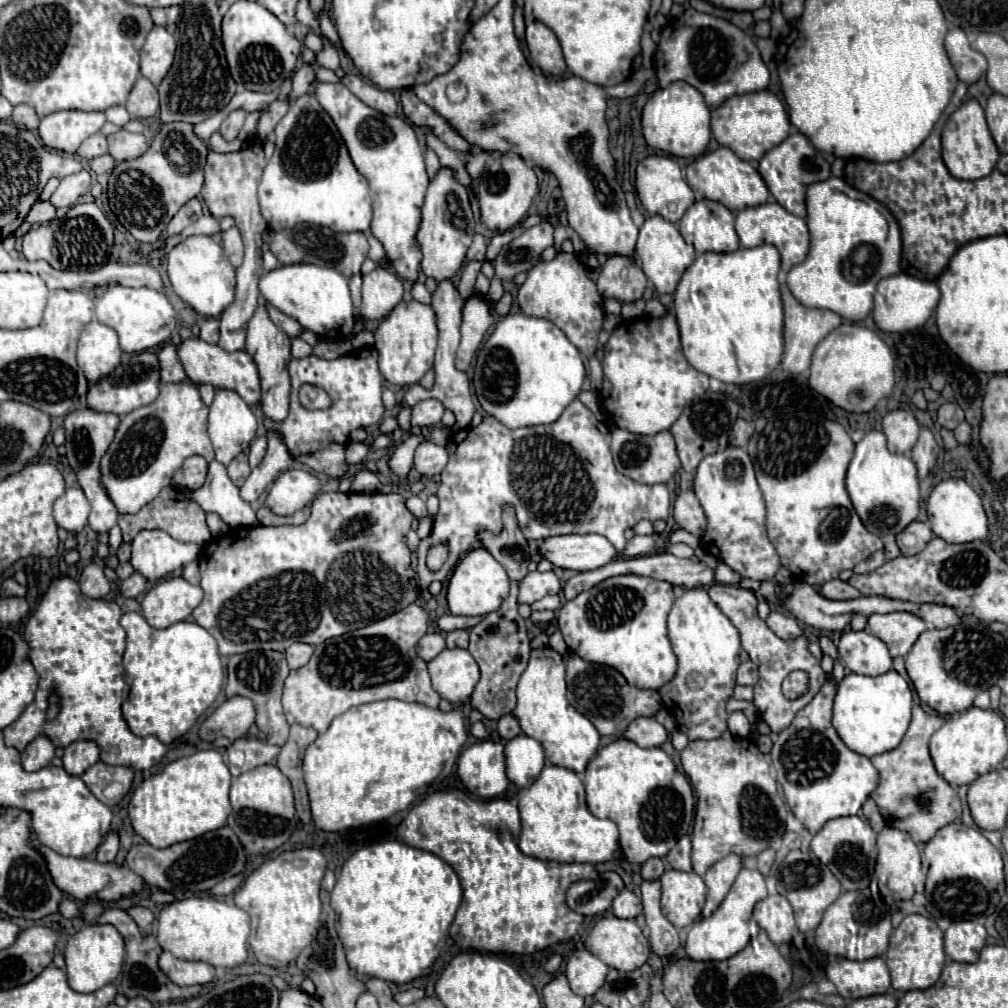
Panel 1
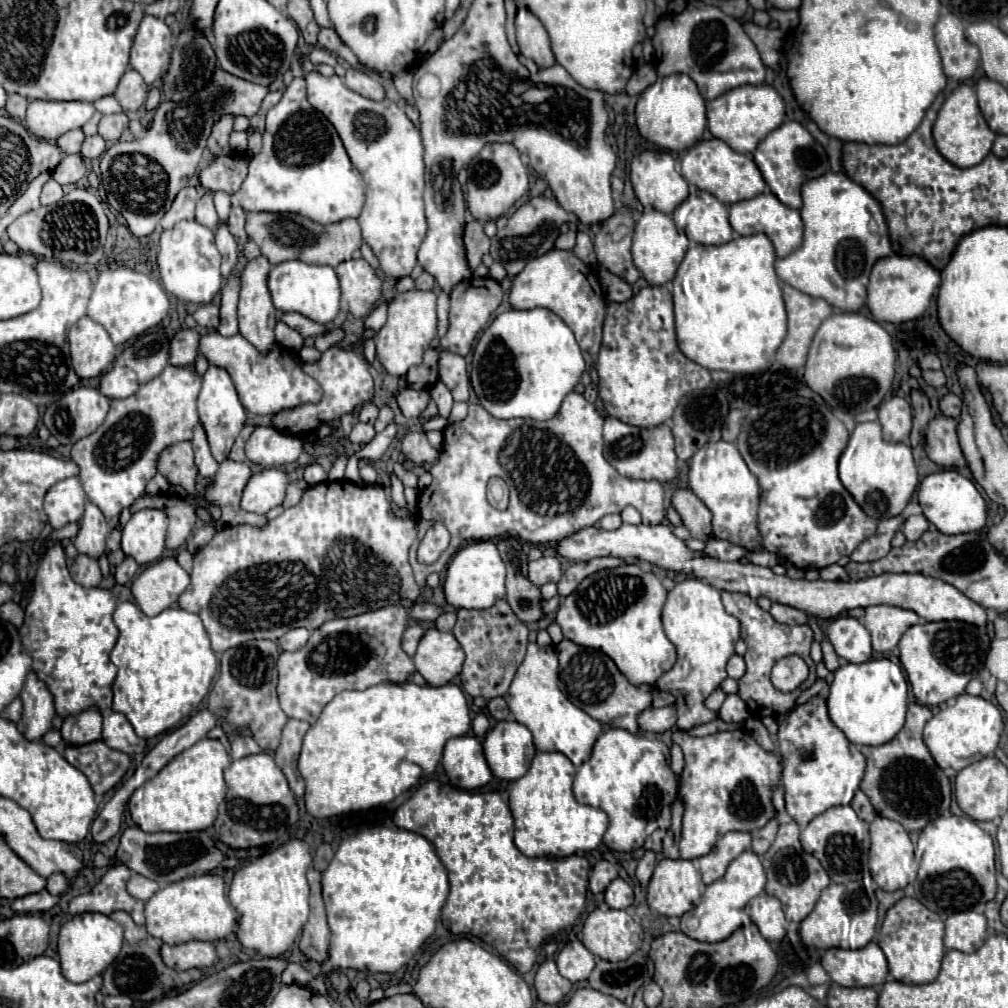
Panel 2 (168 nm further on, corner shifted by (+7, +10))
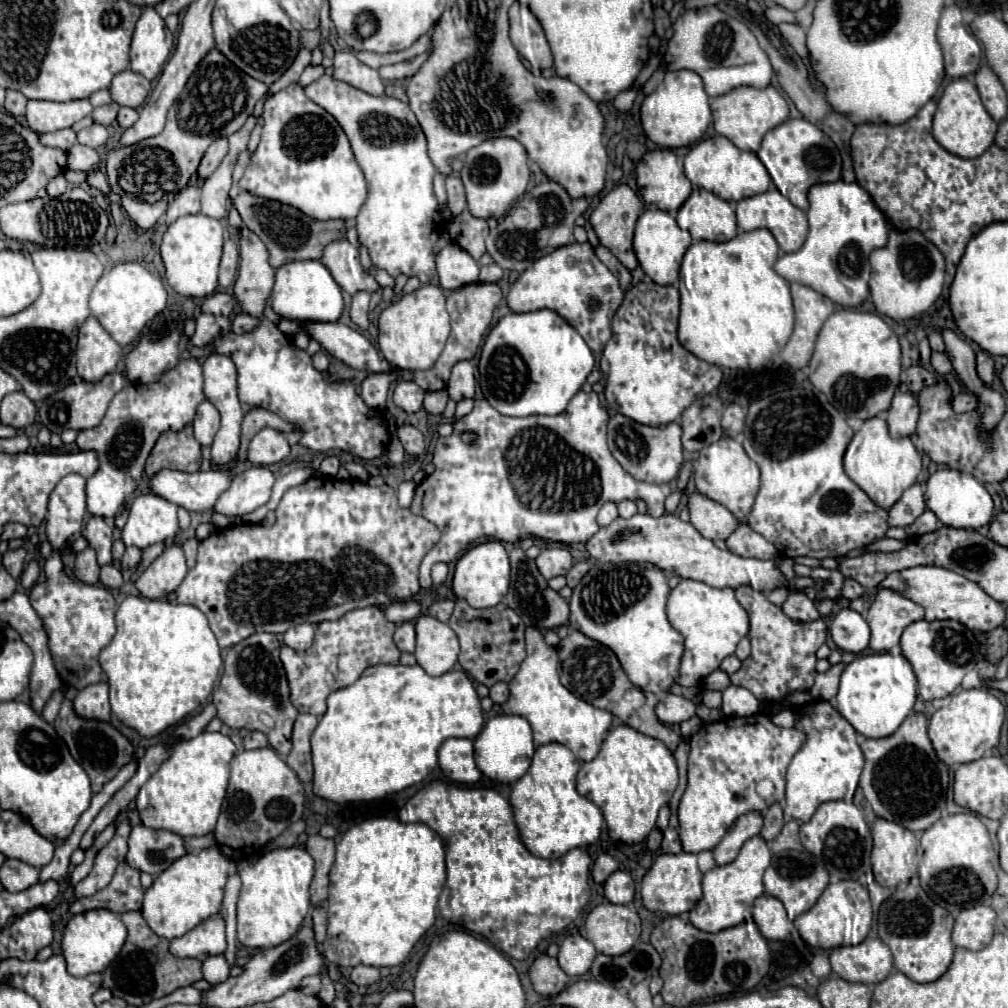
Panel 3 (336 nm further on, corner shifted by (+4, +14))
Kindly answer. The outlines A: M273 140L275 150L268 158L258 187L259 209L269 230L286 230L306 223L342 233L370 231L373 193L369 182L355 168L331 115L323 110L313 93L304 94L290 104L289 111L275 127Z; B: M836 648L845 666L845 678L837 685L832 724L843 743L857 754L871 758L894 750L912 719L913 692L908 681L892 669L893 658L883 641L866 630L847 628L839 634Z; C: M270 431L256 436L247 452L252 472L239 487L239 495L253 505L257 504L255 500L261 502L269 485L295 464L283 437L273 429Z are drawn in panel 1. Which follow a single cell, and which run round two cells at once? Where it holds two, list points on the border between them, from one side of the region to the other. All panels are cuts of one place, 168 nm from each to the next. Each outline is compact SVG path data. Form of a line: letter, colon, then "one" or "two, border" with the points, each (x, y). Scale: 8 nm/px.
A: one
B: two, border (891, 669), (873, 676), (852, 671), (847, 672)
C: two, border (265, 433), (267, 440), (265, 453), (262, 459), (252, 468)

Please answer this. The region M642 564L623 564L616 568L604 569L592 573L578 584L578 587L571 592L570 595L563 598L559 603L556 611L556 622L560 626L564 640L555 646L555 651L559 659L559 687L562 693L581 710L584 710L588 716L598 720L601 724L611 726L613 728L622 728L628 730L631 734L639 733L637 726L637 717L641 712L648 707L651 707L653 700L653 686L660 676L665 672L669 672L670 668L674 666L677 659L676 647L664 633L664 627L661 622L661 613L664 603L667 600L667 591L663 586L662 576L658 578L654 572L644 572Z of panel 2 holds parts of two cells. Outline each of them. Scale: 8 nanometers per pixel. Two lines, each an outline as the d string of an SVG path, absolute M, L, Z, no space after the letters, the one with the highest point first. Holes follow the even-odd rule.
M625 563L616 568L604 569L592 573L591 576L584 578L584 580L582 580L582 582L578 584L578 587L575 588L575 590L572 591L570 595L566 596L566 598L563 598L562 601L560 601L559 607L556 611L555 621L560 626L560 628L562 628L561 631L562 634L564 634L565 640L570 640L571 642L574 642L574 644L585 646L585 648L593 648L593 650L603 652L603 654L606 654L606 656L609 656L609 658L613 660L614 664L616 664L616 667L620 670L620 672L622 672L622 674L624 674L624 676L626 676L626 678L628 679L628 681L631 682L631 684L634 684L635 686L648 684L650 687L653 687L655 686L658 678L664 675L665 672L669 672L670 668L674 666L674 663L677 659L677 652L674 644L672 644L672 642L668 640L668 637L664 633L664 627L661 622L662 609L664 607L664 603L666 603L667 600L667 591L663 586L662 576L658 578L658 576L656 576L654 572L644 572L642 568L644 568L644 566L639 563Z
M562 640L555 646L559 659L559 687L562 693L588 716L613 728L639 733L637 717L653 700L653 687L648 684L635 686L620 672L613 660L593 648L585 648L570 640Z

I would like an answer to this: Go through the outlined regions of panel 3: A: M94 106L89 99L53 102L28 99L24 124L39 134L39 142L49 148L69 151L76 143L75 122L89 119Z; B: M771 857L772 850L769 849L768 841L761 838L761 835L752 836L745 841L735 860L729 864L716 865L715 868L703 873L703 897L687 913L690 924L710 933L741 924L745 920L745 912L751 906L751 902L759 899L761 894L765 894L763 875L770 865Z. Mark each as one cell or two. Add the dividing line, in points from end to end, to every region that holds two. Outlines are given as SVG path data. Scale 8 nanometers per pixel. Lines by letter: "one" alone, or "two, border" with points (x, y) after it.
A: two, border (74, 128), (65, 127), (39, 134)
B: one

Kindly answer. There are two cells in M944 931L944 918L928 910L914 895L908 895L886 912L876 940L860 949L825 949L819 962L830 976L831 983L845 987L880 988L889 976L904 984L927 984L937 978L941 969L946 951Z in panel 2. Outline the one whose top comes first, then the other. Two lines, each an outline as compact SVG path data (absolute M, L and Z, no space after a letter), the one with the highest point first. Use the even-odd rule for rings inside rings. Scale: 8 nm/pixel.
M908 895L896 902L878 928L876 943L886 956L889 976L904 984L927 984L937 978L945 954L943 936L944 918L921 904L914 895Z
M876 940L860 949L830 948L823 950L819 962L831 983L845 987L880 988L889 979L886 956Z

